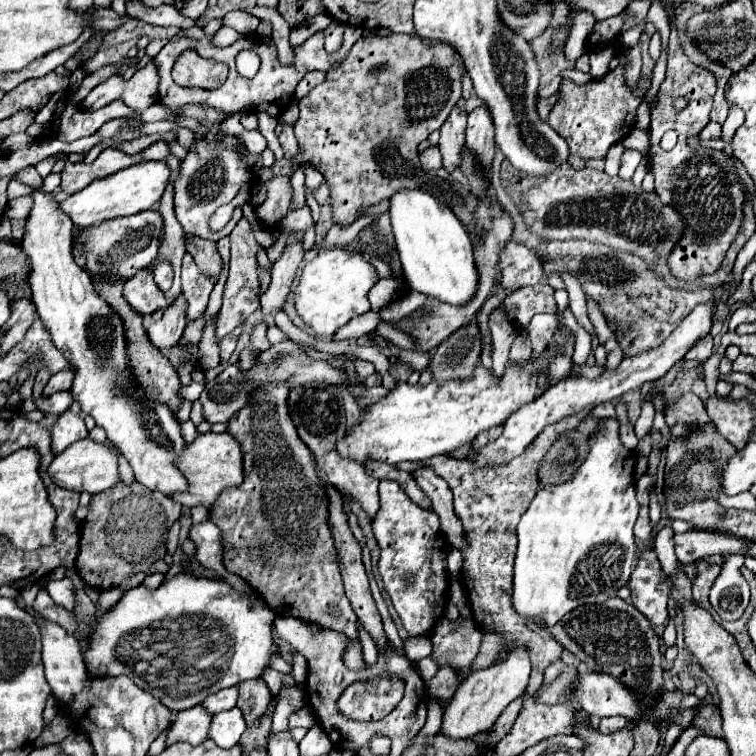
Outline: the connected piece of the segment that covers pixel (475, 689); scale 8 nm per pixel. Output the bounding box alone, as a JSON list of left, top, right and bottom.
[440,648,530,740]

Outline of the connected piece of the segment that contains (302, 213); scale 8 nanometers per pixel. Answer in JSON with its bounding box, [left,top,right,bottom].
[279,208,314,250]

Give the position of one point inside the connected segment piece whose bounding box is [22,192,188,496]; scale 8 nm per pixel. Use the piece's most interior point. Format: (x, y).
(86, 329)

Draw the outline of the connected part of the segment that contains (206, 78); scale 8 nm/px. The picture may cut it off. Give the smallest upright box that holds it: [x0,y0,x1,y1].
[172,50,228,90]

